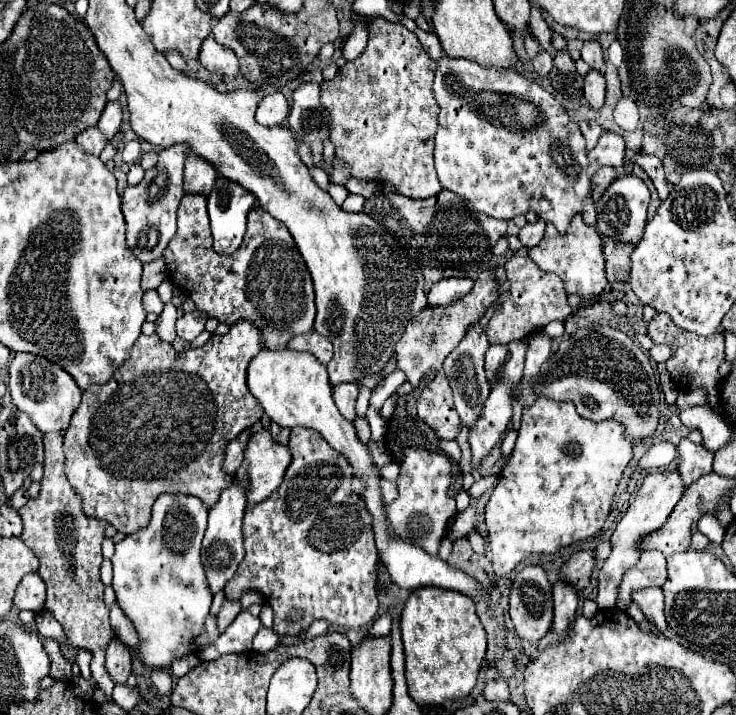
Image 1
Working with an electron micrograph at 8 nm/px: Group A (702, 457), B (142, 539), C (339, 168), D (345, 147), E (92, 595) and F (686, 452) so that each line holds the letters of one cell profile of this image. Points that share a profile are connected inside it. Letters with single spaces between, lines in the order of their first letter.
A F
B
C
D
E

